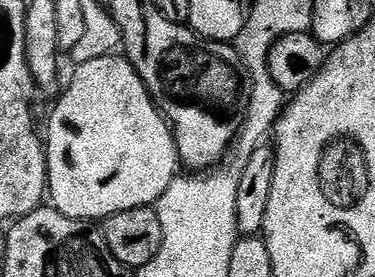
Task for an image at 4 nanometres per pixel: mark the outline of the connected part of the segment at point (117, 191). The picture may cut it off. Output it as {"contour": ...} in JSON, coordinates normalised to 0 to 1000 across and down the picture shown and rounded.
{"contour":[[[328,199],[248,213],[248,227],[200,235],[195,256],[200,267],[179,325],[173,307],[155,339],[157,368],[136,408],[136,440],[120,477],[133,736],[176,783],[235,805],[272,801],[355,747],[411,744],[480,621],[483,585],[456,458],[413,383],[376,271],[365,271]]]}

